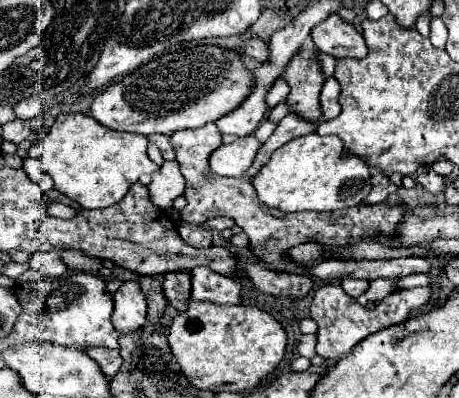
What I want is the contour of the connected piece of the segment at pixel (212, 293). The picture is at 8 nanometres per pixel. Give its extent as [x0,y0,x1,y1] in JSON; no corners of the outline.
[191,268,241,304]

